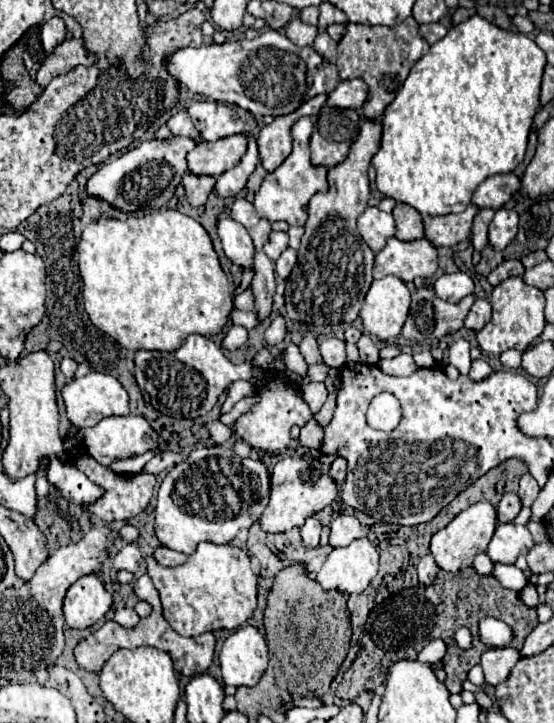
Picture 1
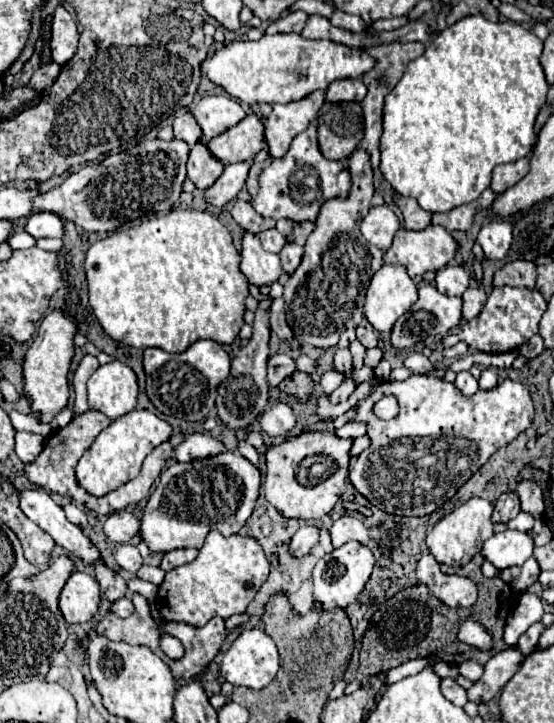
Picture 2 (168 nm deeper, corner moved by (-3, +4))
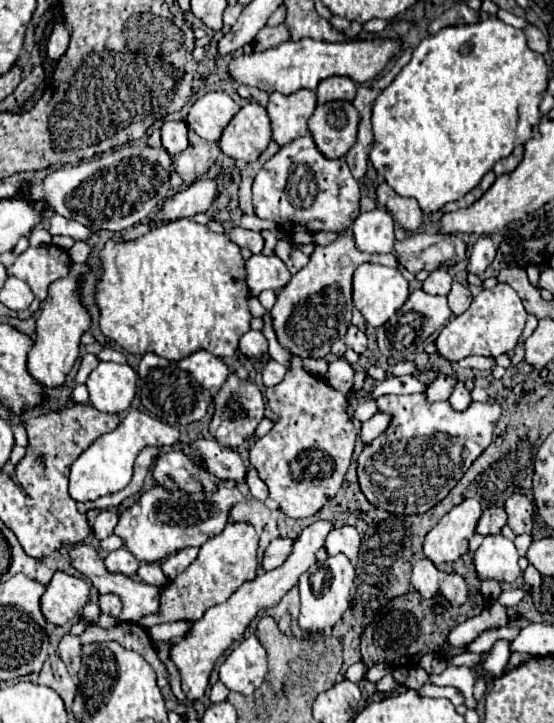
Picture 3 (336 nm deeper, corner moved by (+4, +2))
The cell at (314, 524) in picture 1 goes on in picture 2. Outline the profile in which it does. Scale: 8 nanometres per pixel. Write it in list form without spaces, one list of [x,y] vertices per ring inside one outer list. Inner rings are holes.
[[[303,524],[297,534],[291,538],[291,554],[293,556],[303,556],[307,554],[315,544],[319,542],[319,528],[313,524]]]

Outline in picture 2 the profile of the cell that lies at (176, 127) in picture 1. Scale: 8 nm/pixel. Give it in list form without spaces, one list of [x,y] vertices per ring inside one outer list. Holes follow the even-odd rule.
[[[181,112],[175,116],[173,120],[173,132],[175,132],[175,138],[179,140],[185,140],[187,144],[197,144],[201,138],[203,138],[203,132],[197,124],[197,120],[193,118],[191,112]]]

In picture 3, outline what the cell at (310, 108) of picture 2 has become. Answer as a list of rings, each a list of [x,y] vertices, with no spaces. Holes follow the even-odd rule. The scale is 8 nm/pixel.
[[[300,88],[296,94],[272,92],[268,98],[268,116],[272,122],[272,140],[280,146],[290,144],[308,132],[308,118],[316,108],[316,94]]]

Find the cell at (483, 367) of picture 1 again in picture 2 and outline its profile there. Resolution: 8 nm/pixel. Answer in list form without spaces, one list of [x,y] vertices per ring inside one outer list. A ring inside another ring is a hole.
[[[483,368],[481,378],[479,378],[479,386],[483,390],[489,390],[489,388],[493,388],[493,384],[497,384],[497,372],[493,368]]]

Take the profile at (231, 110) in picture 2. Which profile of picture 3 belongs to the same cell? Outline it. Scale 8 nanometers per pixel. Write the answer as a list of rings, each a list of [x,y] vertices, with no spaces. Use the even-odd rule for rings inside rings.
[[[210,92],[192,104],[186,124],[200,138],[208,142],[218,142],[224,128],[238,110],[240,106],[226,92]]]

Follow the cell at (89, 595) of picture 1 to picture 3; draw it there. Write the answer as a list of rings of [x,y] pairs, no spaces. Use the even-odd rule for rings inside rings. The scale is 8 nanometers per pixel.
[[[54,572],[52,580],[46,584],[46,592],[40,598],[40,608],[46,622],[62,626],[82,612],[88,598],[90,588],[82,578],[66,572]]]

